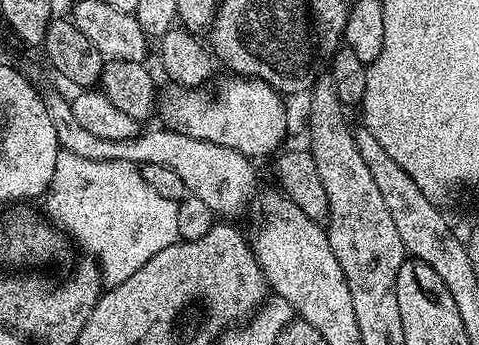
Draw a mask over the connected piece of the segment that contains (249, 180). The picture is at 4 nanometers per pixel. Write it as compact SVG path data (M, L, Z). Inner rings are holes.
M46 91L43 96L47 112L54 122L55 132L58 133L58 141L65 151L96 161L128 160L137 165L169 166L185 182L189 194L205 201L213 212L224 217L234 217L232 215L240 212L256 193L258 179L251 164L253 162L249 156L238 150L230 149L228 146L216 146L213 142L188 137L165 127L158 127L152 131L145 130L134 138L108 141L102 137L95 137L86 129L82 129L78 121L74 121L72 104L66 95L64 97L58 91Z

